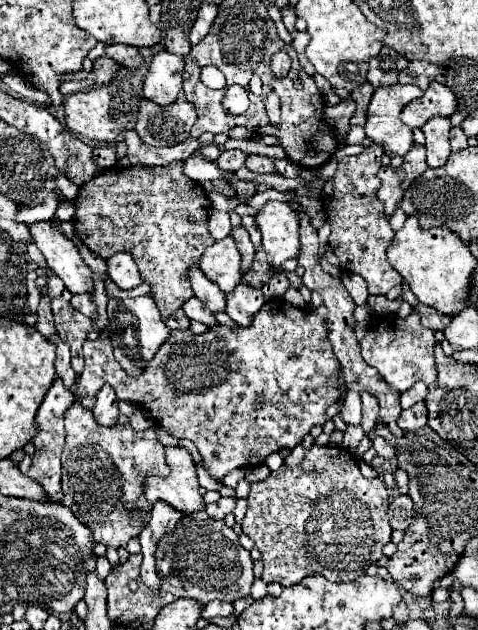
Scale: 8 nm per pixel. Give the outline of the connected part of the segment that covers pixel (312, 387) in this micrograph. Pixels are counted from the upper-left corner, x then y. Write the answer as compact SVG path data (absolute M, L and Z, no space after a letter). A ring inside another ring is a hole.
M283 299L265 303L249 327L237 327L231 331L225 325L217 325L203 335L193 335L189 329L171 331L171 337L161 345L139 377L129 377L121 369L113 357L109 339L87 339L83 343L83 357L85 369L77 377L75 397L95 397L105 383L113 385L119 399L133 401L147 409L145 413L169 435L191 439L213 479L223 479L237 467L245 469L259 465L267 455L303 443L303 437L309 435L315 425L327 421L327 407L341 397L339 361L327 339L327 321L315 311L297 309Z

